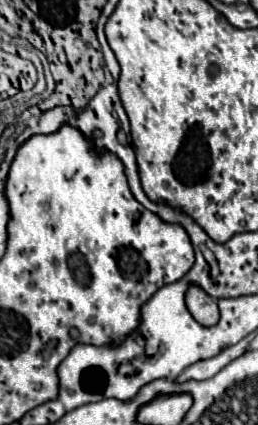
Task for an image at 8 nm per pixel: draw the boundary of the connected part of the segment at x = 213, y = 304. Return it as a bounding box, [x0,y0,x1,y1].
[185,285,219,327]

